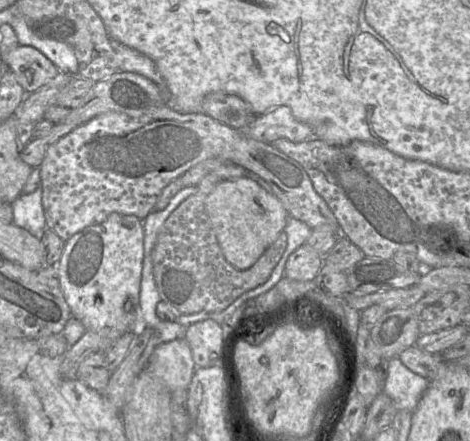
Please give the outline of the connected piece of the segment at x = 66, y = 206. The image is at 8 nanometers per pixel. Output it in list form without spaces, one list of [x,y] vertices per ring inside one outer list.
[[[168,104],[132,112],[100,114],[76,127],[47,149],[38,167],[46,229],[54,231],[62,240],[67,241],[84,228],[103,222],[111,213],[134,215],[143,220],[153,211],[157,199],[171,181],[210,158],[232,162],[259,175],[268,183],[290,217],[303,221],[311,229],[328,225],[340,233],[335,215],[315,191],[308,174],[296,160],[271,143],[252,139],[241,130],[231,128],[202,112],[182,113]]]

